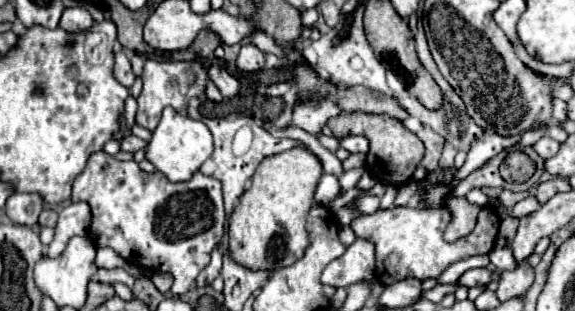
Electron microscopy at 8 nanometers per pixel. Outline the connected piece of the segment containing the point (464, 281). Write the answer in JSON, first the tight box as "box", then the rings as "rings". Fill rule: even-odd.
{"box":[460,268,500,286],"rings":[[[476,268],[476,270],[468,270],[466,274],[460,276],[460,284],[462,286],[488,286],[492,280],[500,280],[498,272],[492,272],[488,268]]]}

